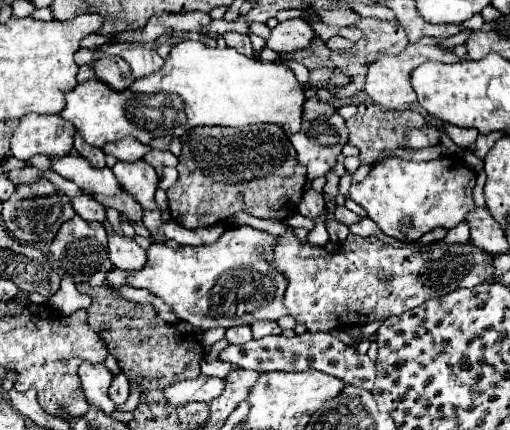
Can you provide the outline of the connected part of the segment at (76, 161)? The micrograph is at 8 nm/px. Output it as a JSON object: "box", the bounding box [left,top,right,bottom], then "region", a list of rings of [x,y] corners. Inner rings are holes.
{"box":[51,156,121,196],"region":[[[63,156],[63,158],[51,158],[53,170],[61,174],[63,178],[75,182],[79,188],[83,188],[89,194],[103,194],[113,196],[121,192],[121,184],[117,182],[111,168],[95,170],[89,166],[89,162],[81,156]]]}

